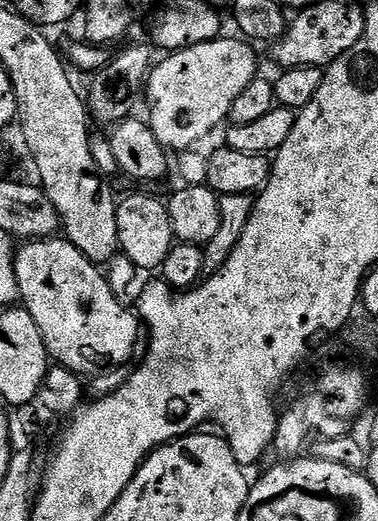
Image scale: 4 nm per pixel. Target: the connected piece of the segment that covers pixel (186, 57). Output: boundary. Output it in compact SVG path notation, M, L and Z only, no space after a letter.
M243 38L235 40L210 40L197 46L182 48L180 52L164 55L163 61L156 63L151 69L151 75L147 78L145 85L145 100L151 103L151 116L149 123L157 142L161 146L175 154L190 152L218 126L222 120L226 121L231 115L233 102L241 95L241 90L249 86L257 78L255 72L259 68L259 60L250 43Z

